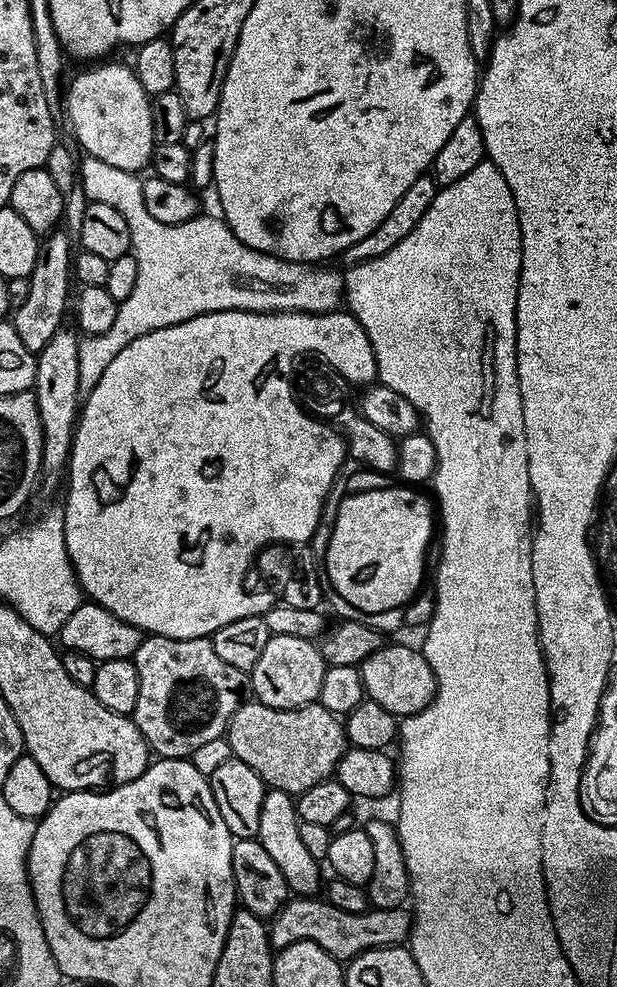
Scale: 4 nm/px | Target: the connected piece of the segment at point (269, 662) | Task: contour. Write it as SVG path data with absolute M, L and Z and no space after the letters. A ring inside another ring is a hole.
M273 634L250 671L250 690L257 701L274 709L305 706L318 700L327 667L321 649L311 639Z

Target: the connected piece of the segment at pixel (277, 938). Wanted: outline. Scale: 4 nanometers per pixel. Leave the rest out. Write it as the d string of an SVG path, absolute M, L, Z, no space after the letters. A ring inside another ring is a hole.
M293 895L271 917L268 924L268 941L273 949L279 950L290 946L294 942L309 940L335 960L347 962L355 956L362 955L371 948L390 948L400 946L409 939L413 917L404 913L403 907L399 908L373 908L360 913L348 913L338 906L334 906L327 898L316 896Z

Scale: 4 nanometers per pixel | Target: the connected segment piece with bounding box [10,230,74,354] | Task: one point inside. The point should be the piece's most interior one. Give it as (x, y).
(41, 314)

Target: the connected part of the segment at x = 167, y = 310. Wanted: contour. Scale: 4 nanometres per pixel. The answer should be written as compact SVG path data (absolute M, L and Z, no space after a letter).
M85 155L83 159L78 164L78 184L81 189L84 187L87 199L94 204L114 206L114 210L126 218L126 226L130 226L132 252L136 256L136 281L128 297L119 301L118 318L114 318L110 330L81 339L78 346L78 390L81 394L92 392L94 386L98 386L98 378L106 374L106 366L110 366L110 362L114 362L114 358L134 342L134 338L142 338L142 334L186 322L195 316L207 312L335 312L341 307L344 300L343 271L335 272L328 268L332 266L299 264L254 250L243 244L219 215L197 214L193 220L181 224L158 222L158 218L153 218L146 210L146 202L142 199L144 180L137 173L118 170L102 162L102 158Z

